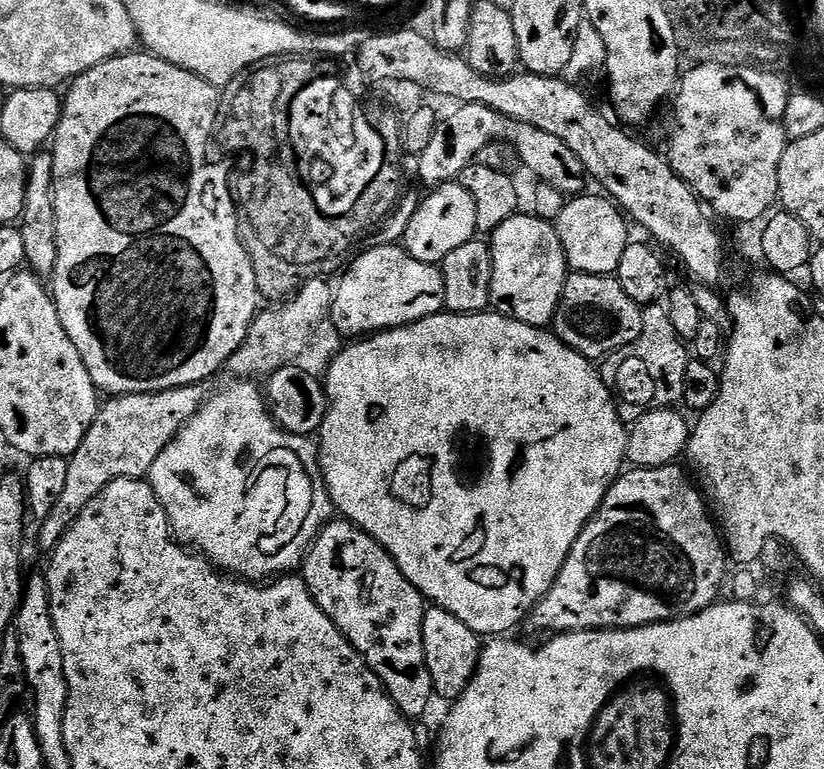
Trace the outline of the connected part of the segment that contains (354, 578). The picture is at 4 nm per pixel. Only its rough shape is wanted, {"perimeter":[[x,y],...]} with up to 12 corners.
{"perimeter":[[335,518],[303,553],[314,602],[405,717],[424,708],[422,597]]}

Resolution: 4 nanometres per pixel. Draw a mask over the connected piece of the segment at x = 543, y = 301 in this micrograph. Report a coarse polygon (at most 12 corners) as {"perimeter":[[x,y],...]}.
{"perimeter":[[553,225],[491,229],[489,305],[551,325],[566,275]]}

